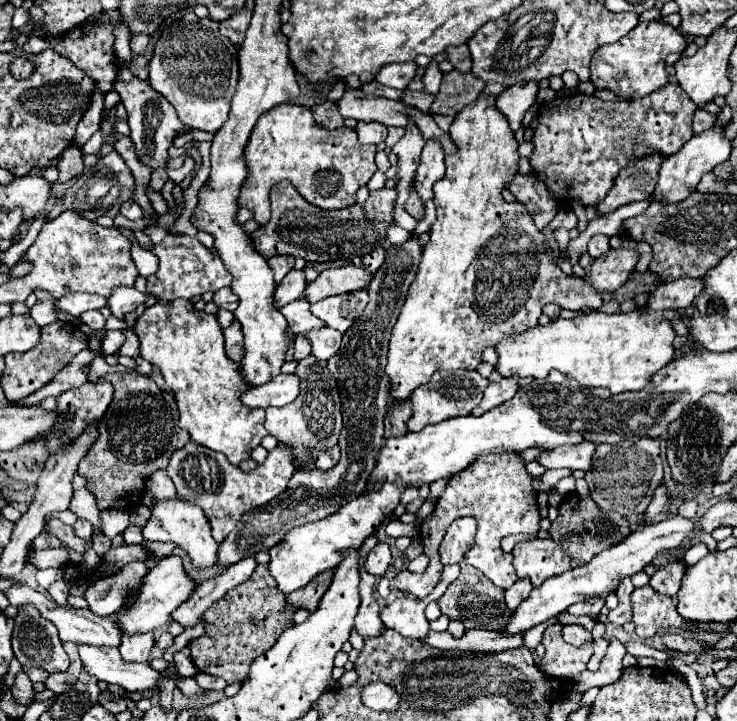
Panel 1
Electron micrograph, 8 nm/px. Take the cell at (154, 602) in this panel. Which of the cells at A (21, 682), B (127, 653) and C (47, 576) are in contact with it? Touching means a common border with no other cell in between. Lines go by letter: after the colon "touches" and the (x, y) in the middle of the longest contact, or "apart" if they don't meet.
A: apart
B: touches (137, 634)
C: apart

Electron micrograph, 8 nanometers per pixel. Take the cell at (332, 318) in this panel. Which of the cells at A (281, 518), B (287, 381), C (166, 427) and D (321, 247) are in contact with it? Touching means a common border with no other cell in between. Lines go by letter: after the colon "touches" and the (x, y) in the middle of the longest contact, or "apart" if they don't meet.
A: touches (360, 313)
B: apart
C: apart
D: apart

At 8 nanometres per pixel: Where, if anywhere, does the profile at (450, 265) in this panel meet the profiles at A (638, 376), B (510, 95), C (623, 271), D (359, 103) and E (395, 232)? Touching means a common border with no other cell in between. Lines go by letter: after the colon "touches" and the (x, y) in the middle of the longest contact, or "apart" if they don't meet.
A: touches (515, 334)
B: touches (503, 115)
C: touches (598, 289)
D: touches (453, 143)
E: apart

